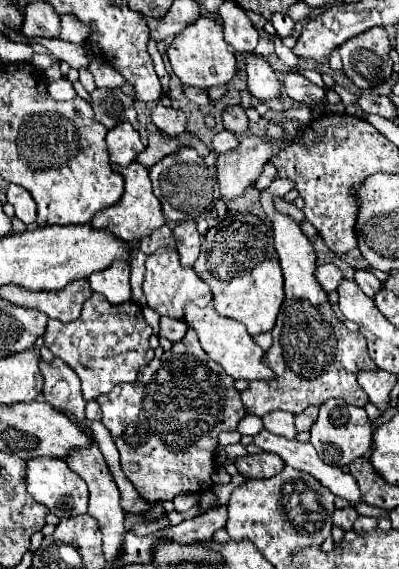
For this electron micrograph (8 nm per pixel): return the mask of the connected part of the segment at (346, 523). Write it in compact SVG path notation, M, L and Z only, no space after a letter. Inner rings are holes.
M348 507L348 509L336 509L332 521L334 521L334 525L338 525L340 529L350 531L350 529L352 529L352 523L354 523L356 517L358 517L358 513L356 513L354 507Z

